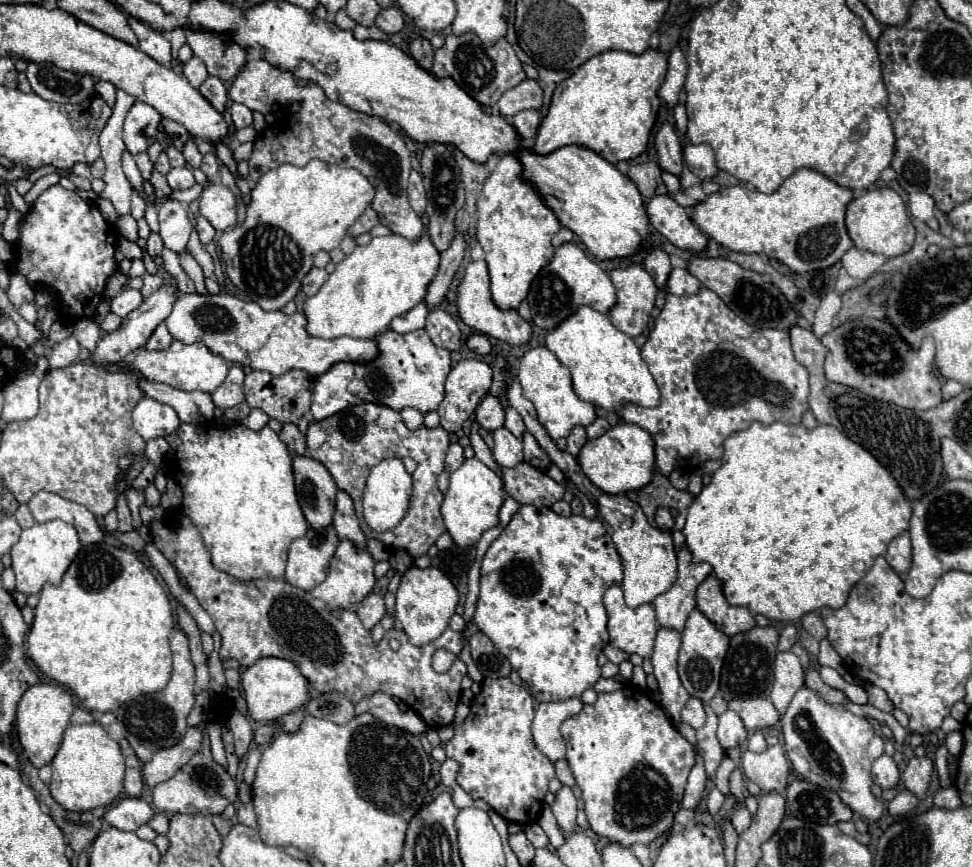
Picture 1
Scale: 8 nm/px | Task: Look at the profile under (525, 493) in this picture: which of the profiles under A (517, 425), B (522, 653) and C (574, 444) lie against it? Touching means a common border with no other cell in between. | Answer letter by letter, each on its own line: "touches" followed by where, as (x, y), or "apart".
A: apart
B: touches (535, 505)
C: apart

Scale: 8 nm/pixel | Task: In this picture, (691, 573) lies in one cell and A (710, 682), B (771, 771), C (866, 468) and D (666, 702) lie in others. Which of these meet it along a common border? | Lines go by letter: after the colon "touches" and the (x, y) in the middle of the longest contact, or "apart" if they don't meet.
A: touches (686, 619)
B: apart
C: touches (699, 562)
D: touches (671, 629)

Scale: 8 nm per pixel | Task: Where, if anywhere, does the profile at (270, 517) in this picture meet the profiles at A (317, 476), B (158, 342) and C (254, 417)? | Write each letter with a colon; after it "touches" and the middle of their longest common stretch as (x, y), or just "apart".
A: touches (297, 494)
B: apart
C: touches (250, 428)

